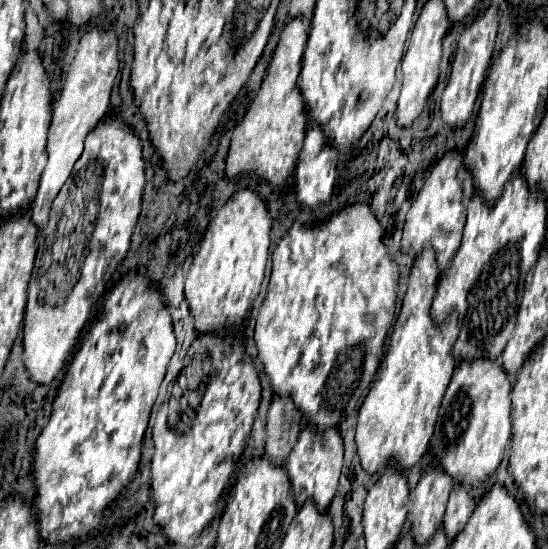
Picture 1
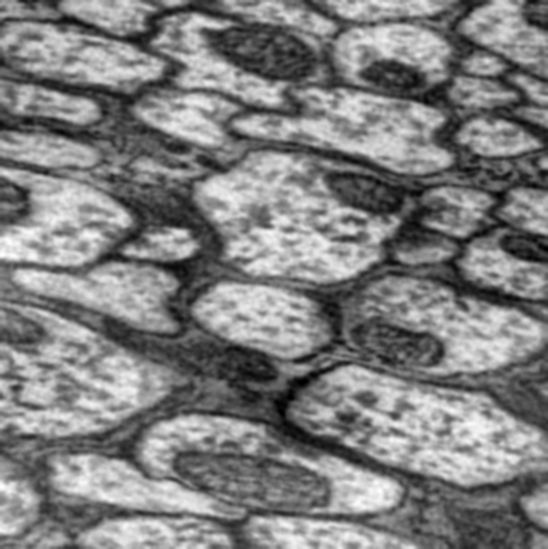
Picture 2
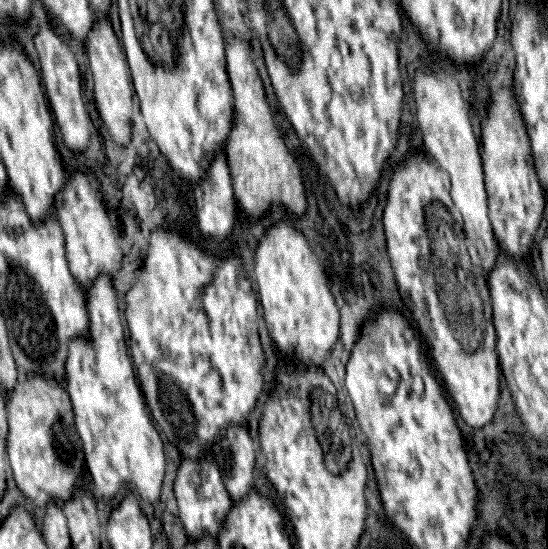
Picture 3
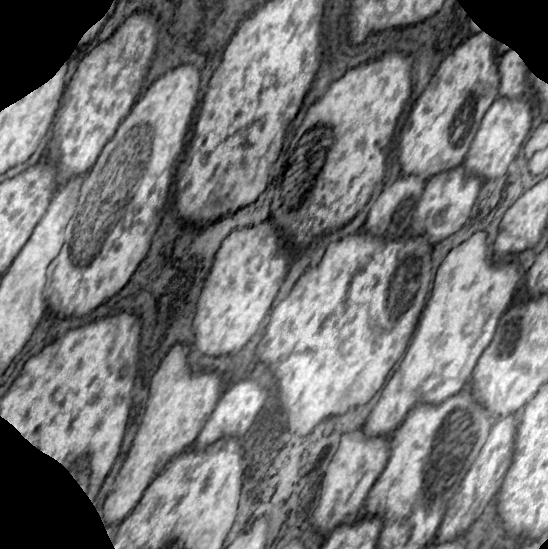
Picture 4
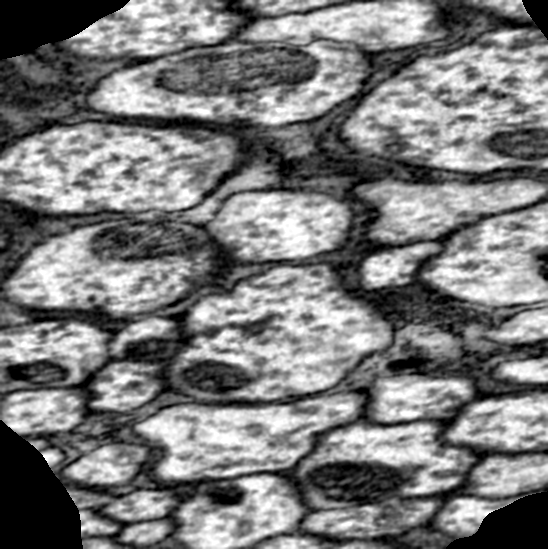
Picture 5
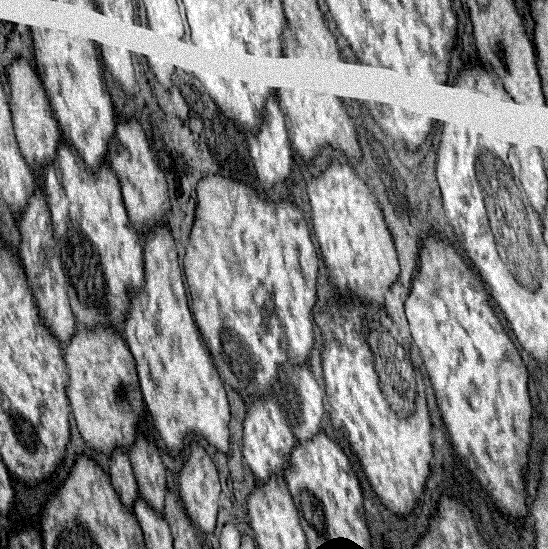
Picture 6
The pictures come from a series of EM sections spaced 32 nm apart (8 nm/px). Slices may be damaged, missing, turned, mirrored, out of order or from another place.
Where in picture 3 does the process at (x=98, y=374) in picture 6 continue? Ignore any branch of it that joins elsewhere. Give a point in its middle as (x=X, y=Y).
(x=45, y=455)

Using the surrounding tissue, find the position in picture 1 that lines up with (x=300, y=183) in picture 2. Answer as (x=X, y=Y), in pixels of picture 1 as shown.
(x=360, y=311)

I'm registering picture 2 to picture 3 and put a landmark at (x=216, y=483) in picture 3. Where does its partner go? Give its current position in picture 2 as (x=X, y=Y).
(x=440, y=228)

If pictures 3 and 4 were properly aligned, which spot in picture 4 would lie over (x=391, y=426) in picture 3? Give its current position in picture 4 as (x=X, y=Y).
(x=260, y=126)

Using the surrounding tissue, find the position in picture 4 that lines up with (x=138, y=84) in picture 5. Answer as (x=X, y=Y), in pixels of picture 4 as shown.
(x=157, y=107)

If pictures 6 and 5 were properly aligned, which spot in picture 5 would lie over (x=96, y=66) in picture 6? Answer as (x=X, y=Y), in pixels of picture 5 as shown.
(x=540, y=391)

